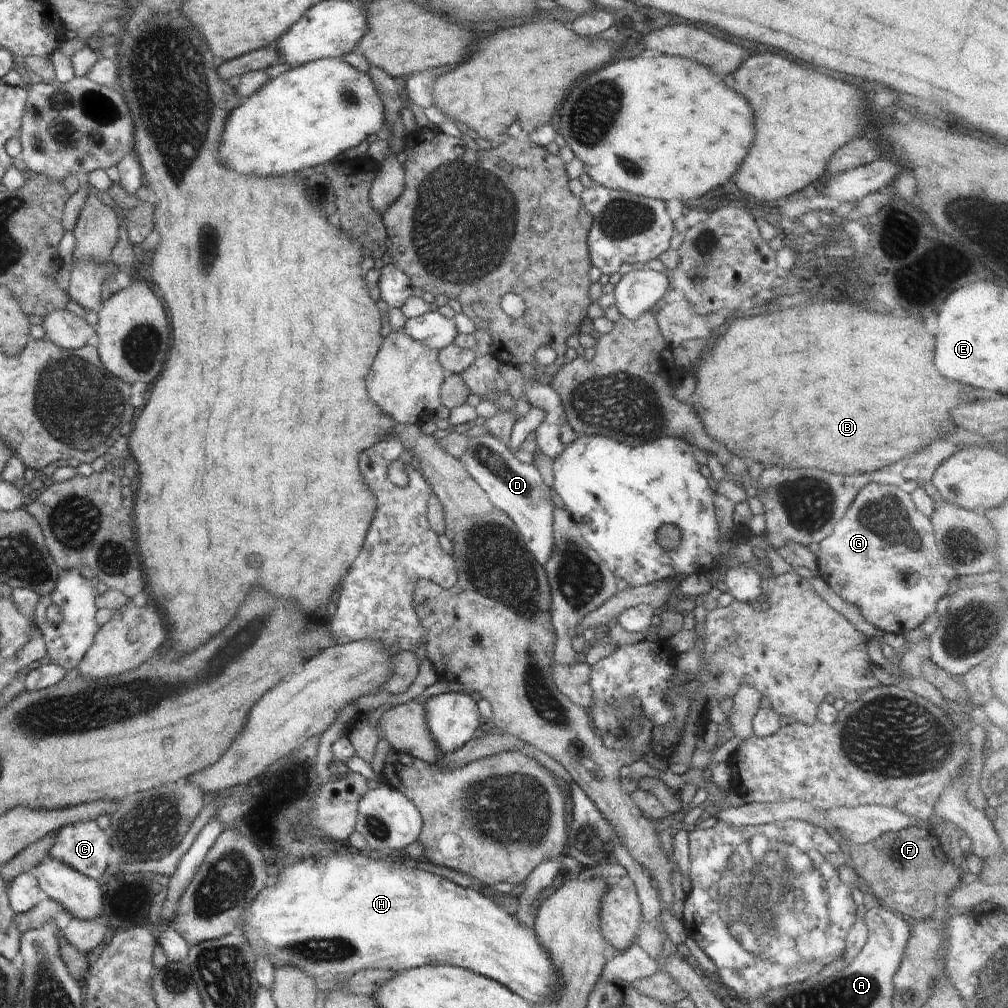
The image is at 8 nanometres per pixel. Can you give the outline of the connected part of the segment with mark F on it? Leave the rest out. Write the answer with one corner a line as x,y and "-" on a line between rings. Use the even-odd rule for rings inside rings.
916,826
914,830
908,827
886,832
868,844
846,848
846,852
859,877
867,879
873,894
882,900
880,904
891,911
902,912
902,915
910,914
912,921
930,918
936,908
936,896
948,894
948,890
958,884
956,870
960,870
959,864
948,857
939,838
929,827
-
902,892
908,892
906,896
914,892
914,902
910,904
910,900
898,900
896,894
900,896

